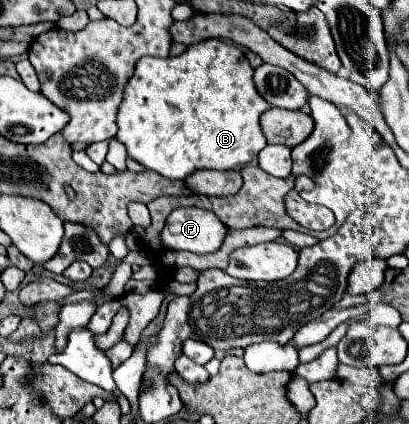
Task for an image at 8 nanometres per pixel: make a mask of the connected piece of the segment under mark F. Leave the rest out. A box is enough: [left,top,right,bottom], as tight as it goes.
[161,206,227,254]

